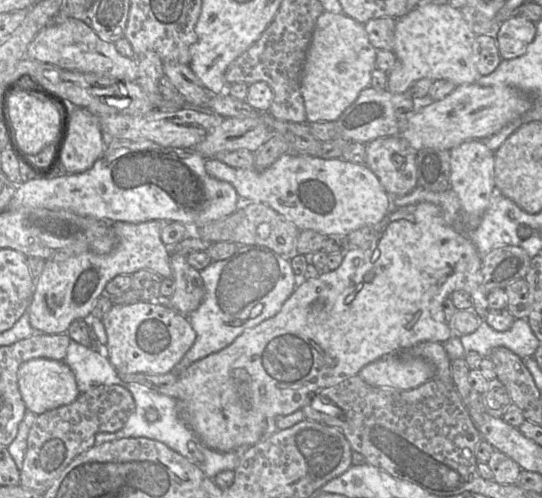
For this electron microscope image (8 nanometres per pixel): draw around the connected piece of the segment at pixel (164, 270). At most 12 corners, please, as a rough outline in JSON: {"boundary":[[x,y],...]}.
{"boundary":[[163,222],[112,223],[114,249],[53,254],[30,325],[66,333],[106,284],[147,269],[172,278]]}

